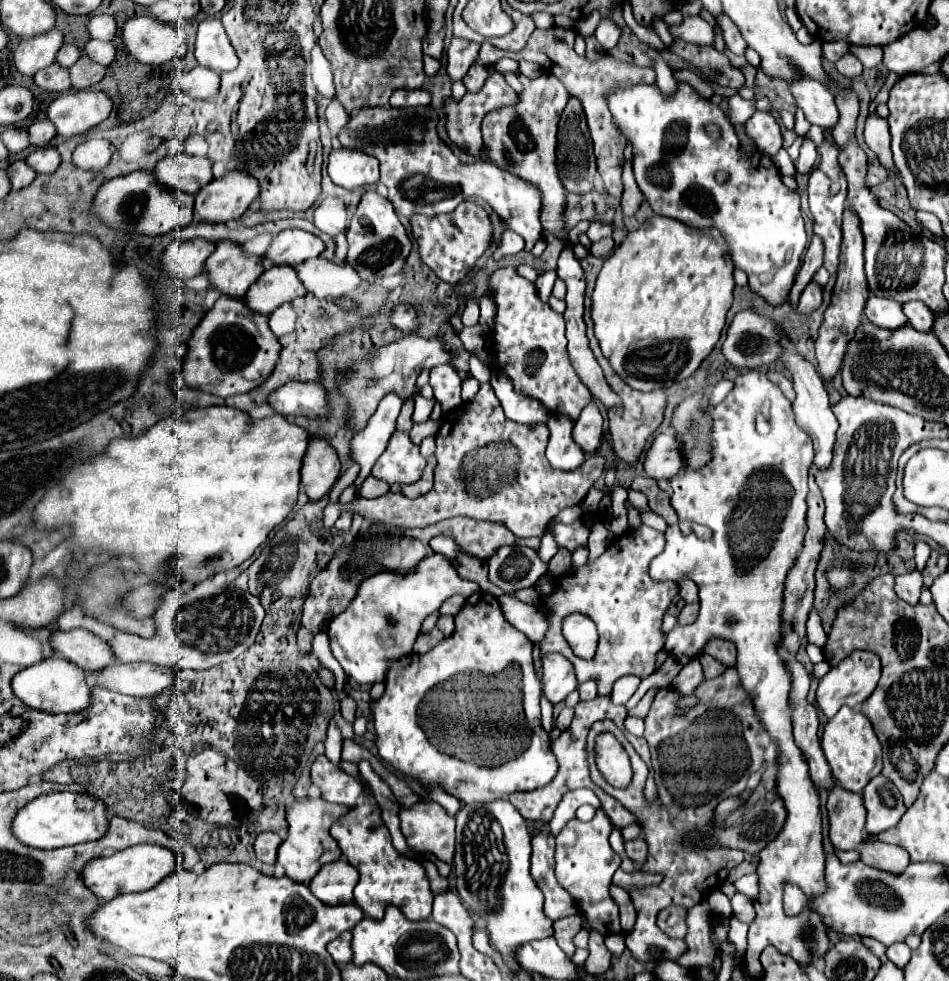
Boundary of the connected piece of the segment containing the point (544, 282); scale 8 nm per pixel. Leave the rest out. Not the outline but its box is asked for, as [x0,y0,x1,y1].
[534,272,558,302]

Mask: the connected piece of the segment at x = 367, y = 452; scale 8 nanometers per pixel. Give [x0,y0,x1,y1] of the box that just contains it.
[350,392,404,488]

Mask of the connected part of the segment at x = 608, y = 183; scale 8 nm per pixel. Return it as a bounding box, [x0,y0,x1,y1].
[480,26,656,198]

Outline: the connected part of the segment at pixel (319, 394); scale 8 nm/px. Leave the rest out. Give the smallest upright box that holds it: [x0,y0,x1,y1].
[270,382,328,418]

